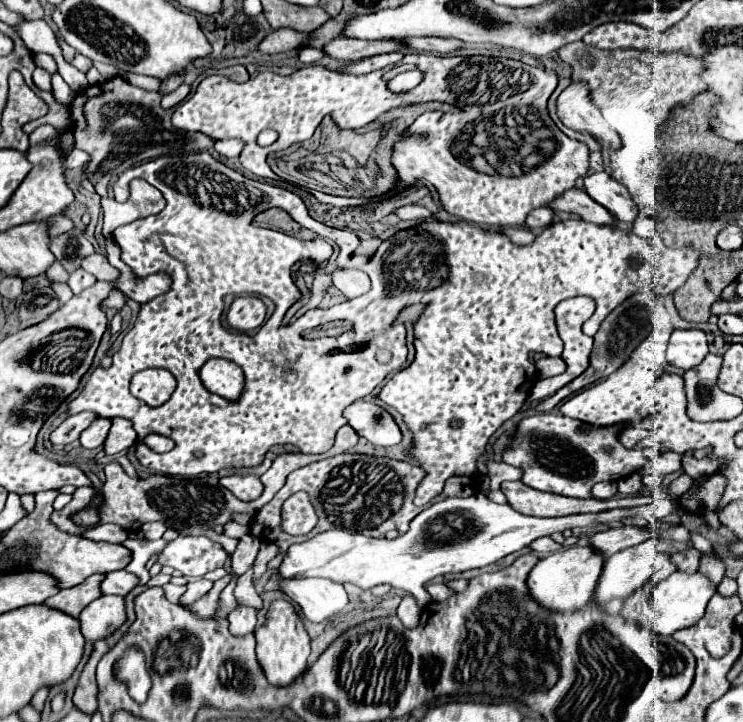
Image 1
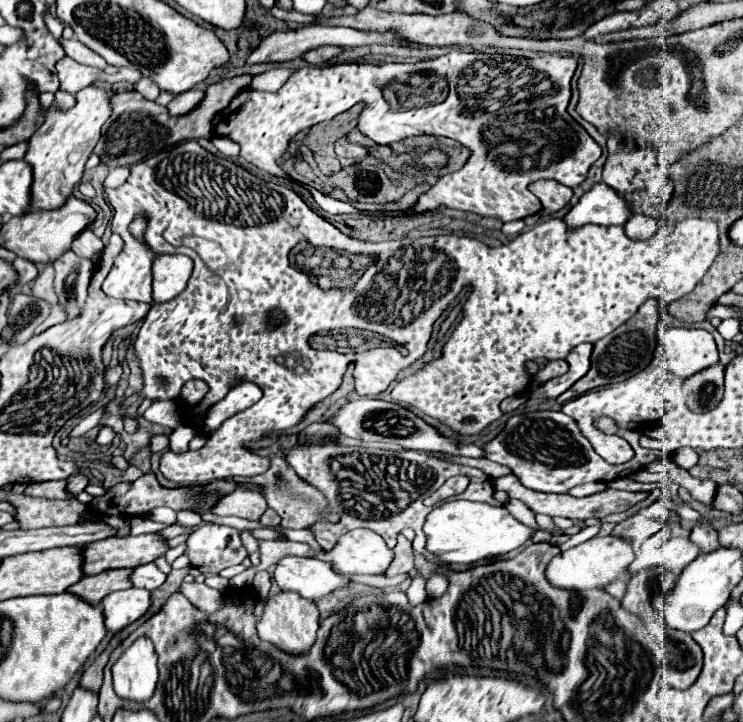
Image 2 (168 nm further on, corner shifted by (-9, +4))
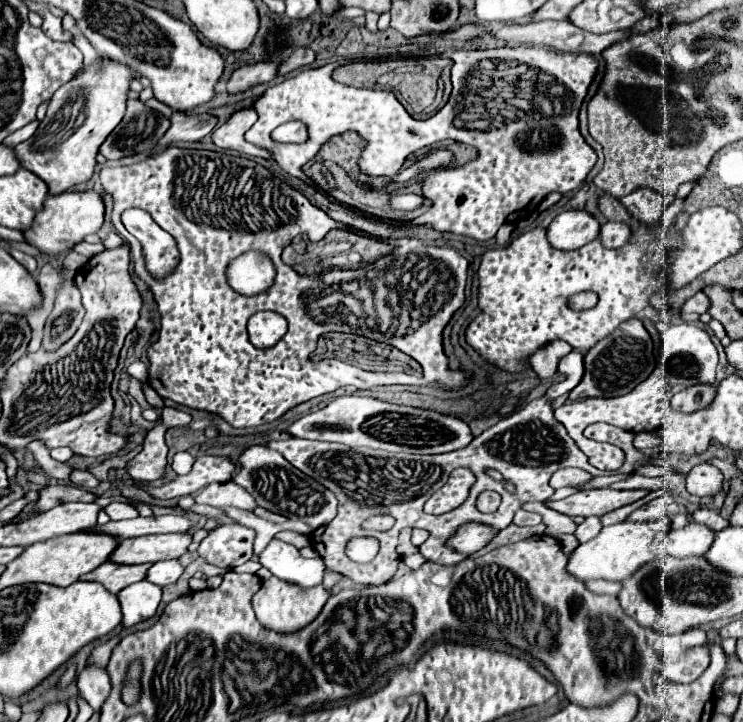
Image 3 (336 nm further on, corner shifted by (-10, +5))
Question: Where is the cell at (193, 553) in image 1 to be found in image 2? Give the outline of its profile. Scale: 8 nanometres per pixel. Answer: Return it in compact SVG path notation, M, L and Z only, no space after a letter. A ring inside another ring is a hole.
M201 525L187 539L187 555L191 567L203 575L215 575L231 565L239 565L247 557L241 543L241 531L225 525Z

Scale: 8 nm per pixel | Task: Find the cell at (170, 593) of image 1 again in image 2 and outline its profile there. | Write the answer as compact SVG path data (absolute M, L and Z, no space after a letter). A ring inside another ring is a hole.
M183 583L179 591L203 611L215 611L223 603L223 591L215 591L205 583Z

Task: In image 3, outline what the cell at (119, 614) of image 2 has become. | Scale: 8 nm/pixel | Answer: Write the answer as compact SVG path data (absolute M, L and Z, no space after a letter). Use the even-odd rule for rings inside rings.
M146 580L126 586L118 592L118 602L122 608L122 626L134 626L156 614L162 598L162 588Z

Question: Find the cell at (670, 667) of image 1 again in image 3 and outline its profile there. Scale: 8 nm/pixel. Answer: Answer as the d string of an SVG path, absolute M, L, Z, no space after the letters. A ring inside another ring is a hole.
M668 636L668 640L662 642L662 658L658 658L658 674L664 676L668 682L690 684L708 668L710 652L708 646L694 646L694 650L684 650L678 640L680 640L678 636Z

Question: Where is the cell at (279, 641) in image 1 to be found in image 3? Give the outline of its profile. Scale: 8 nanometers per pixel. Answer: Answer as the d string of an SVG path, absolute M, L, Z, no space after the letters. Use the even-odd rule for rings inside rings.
M272 576L272 578L262 582L262 588L252 598L252 606L254 606L258 622L264 628L274 630L278 634L282 634L282 632L292 634L292 632L298 632L304 626L308 626L320 614L320 610L324 608L326 600L328 600L328 592L324 590L324 586L314 586L314 588L304 590L300 586L286 584L286 582L282 582L282 580Z

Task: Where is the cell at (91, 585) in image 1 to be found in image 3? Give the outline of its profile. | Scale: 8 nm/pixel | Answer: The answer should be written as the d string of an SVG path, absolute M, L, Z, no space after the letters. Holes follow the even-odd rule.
M104 562L96 570L88 572L86 576L82 576L80 580L100 582L110 594L118 594L122 588L126 588L126 586L138 582L138 580L144 580L148 568L150 568L148 564L122 566L122 564L114 564L114 562Z

